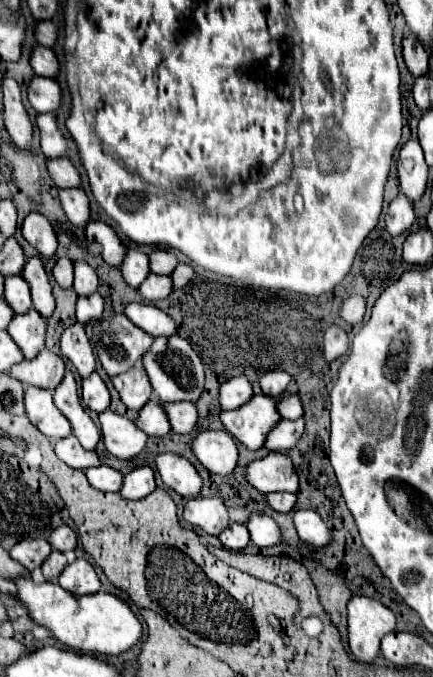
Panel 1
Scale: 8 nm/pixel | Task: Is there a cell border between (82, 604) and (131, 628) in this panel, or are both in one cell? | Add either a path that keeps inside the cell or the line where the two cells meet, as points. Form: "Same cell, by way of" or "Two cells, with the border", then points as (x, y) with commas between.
Same cell, by way of (89, 606)

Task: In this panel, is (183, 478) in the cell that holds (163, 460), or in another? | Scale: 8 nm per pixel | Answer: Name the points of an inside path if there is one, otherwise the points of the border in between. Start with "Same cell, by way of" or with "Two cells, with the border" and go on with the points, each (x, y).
Same cell, by way of (171, 471)

